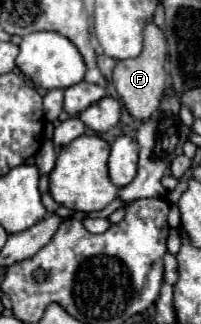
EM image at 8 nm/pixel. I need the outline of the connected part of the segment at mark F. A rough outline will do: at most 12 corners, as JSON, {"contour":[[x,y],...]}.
{"contour":[[154,21],[144,49],[118,61],[114,83],[130,115],[146,121],[168,85],[168,43]]}

